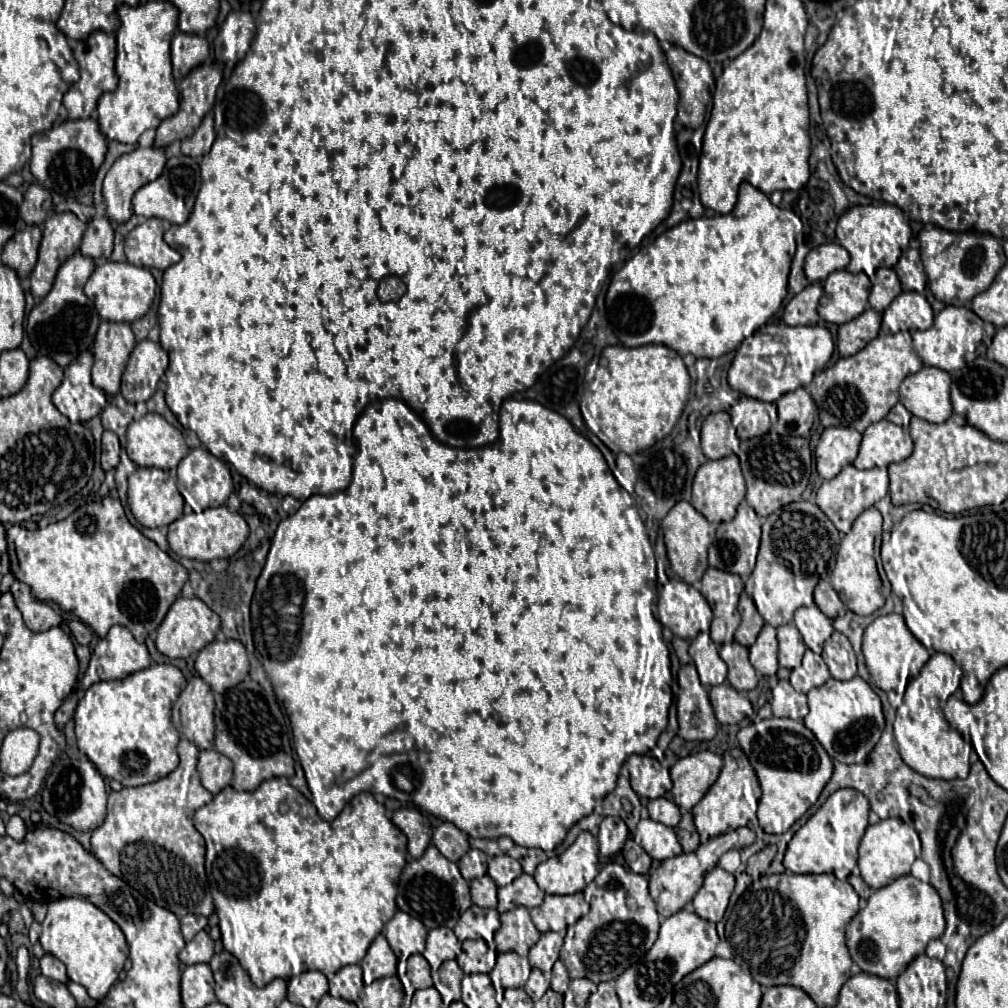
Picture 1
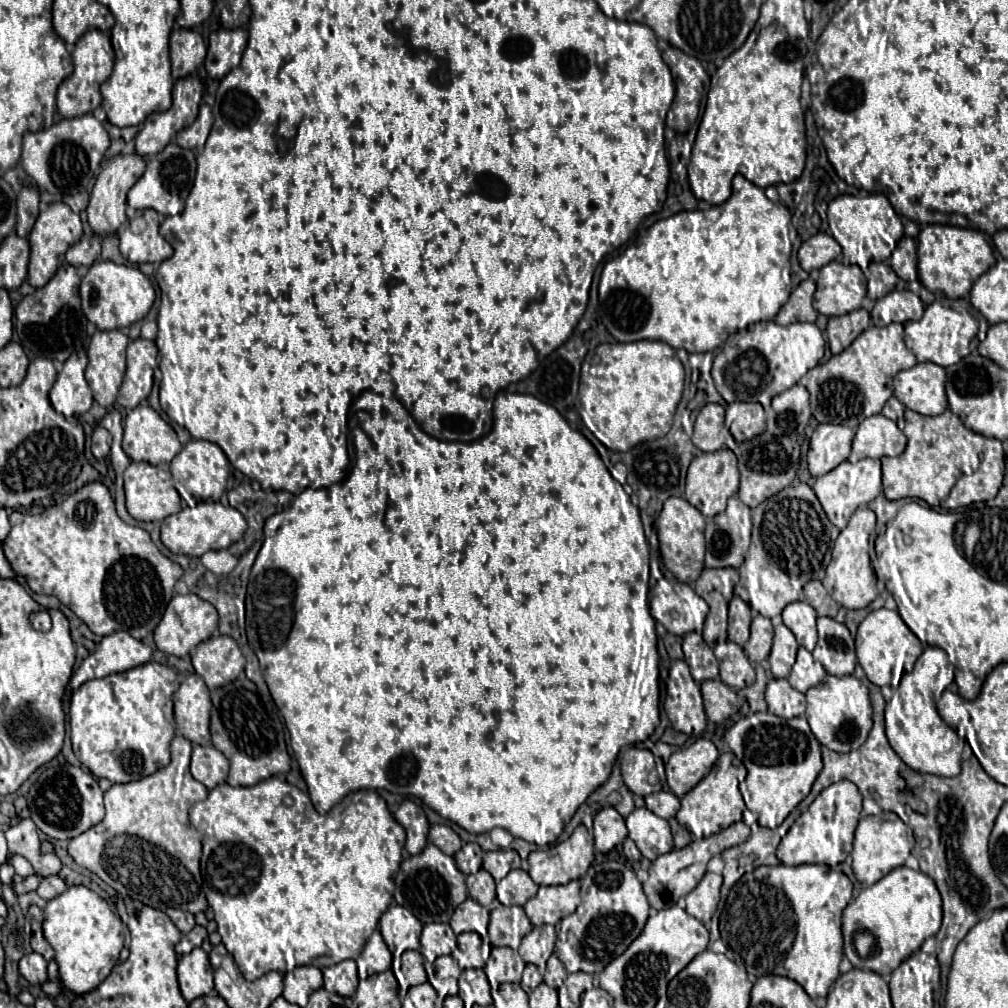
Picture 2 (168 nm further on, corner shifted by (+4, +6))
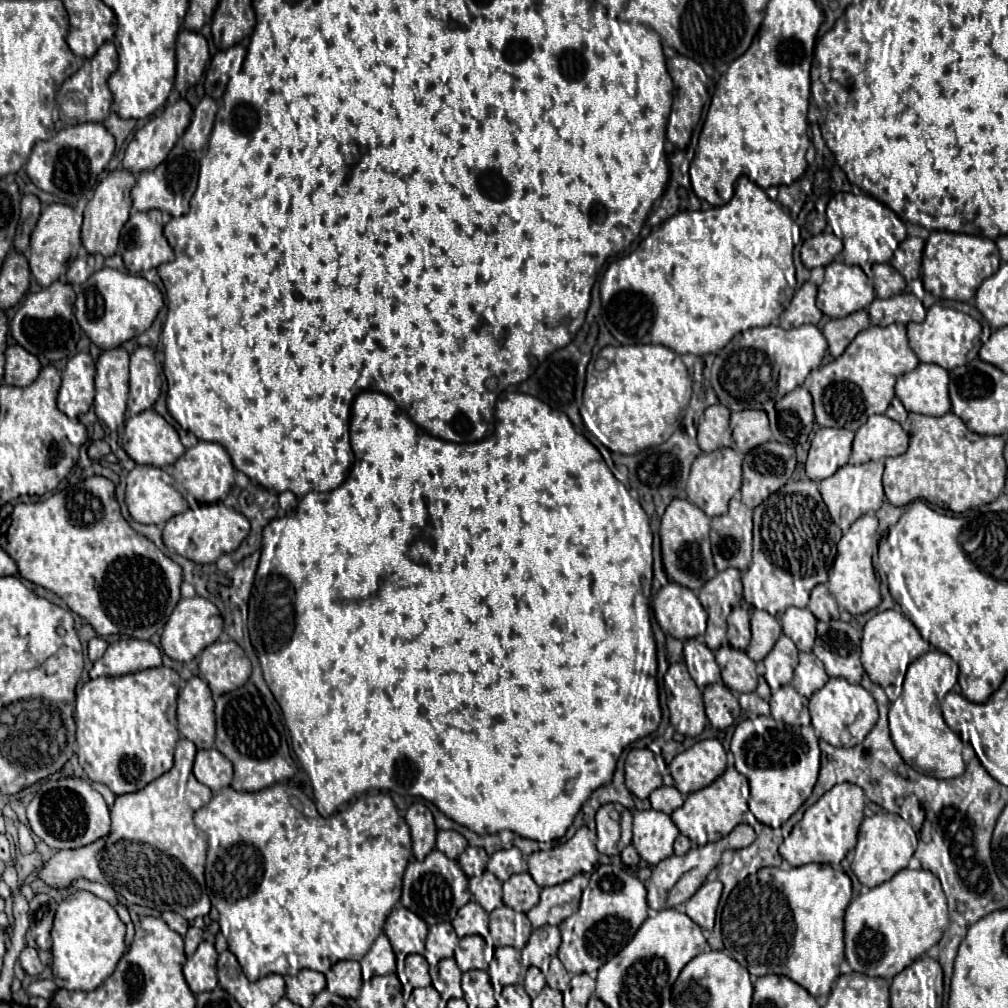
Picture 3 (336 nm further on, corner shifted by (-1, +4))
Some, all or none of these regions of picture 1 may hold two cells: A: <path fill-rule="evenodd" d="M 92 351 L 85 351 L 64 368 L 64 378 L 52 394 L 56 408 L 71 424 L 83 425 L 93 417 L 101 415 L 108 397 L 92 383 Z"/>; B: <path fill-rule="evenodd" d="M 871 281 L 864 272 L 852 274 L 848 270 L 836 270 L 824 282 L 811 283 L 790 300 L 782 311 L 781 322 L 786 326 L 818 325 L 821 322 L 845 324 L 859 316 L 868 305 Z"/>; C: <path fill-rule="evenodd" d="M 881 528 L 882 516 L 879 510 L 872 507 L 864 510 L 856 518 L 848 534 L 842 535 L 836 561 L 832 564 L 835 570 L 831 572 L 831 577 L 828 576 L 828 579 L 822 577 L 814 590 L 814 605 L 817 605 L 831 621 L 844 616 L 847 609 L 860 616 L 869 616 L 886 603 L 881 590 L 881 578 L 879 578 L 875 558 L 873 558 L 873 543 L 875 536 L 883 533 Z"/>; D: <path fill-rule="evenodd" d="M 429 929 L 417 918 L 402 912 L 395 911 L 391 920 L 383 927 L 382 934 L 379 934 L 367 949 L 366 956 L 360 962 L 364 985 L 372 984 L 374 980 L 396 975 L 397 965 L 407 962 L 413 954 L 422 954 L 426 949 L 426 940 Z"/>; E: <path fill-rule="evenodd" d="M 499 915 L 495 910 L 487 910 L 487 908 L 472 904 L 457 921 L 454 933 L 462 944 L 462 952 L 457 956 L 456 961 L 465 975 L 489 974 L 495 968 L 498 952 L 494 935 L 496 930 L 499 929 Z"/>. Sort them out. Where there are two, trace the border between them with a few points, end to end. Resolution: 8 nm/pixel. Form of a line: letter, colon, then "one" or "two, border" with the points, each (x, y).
A: one
B: two, border (823, 282), (821, 285), (823, 292), (816, 307), (816, 312), (821, 321)
C: two, border (828, 579), (840, 600), (848, 608)
D: two, border (382, 934), (388, 942), (397, 962)
E: two, border (494, 933), (491, 944), (482, 937), (467, 937), (459, 940)

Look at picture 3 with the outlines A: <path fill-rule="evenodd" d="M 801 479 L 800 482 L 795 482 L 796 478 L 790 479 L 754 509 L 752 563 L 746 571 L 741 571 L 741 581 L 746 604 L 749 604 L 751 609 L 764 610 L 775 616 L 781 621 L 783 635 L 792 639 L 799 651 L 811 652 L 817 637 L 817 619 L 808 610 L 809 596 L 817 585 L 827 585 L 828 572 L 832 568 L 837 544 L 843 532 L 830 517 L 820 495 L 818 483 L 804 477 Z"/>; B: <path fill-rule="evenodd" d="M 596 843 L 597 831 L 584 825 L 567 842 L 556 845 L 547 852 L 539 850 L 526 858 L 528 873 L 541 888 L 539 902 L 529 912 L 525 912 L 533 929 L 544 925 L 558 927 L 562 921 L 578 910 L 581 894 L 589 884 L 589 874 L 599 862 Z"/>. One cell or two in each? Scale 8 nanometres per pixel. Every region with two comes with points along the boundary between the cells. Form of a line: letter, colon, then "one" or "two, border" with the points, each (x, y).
A: two, border (807, 607), (790, 606), (780, 616), (780, 619)
B: two, border (588, 874), (586, 872), (576, 873), (569, 879), (541, 889)

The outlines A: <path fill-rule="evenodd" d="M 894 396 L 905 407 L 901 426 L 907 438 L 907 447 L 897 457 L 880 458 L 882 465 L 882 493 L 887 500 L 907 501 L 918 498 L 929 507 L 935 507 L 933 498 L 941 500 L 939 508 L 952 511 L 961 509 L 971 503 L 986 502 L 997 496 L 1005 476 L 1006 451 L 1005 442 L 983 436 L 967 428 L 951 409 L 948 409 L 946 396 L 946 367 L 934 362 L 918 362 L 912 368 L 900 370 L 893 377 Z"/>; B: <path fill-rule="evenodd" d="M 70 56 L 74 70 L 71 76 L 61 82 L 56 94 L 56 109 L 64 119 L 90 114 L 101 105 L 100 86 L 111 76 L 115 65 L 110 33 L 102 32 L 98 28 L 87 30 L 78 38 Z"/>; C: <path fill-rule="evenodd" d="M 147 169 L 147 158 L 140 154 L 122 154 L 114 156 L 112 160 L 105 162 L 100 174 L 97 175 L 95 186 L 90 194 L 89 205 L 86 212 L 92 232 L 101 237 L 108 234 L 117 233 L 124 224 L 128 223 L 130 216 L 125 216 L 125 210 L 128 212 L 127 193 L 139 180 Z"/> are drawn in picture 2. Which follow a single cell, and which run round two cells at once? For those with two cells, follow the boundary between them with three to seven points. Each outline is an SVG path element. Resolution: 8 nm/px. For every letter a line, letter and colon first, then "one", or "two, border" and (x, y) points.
A: two, border (906, 409), (912, 409), (927, 415), (936, 415), (948, 409)
B: one
C: one

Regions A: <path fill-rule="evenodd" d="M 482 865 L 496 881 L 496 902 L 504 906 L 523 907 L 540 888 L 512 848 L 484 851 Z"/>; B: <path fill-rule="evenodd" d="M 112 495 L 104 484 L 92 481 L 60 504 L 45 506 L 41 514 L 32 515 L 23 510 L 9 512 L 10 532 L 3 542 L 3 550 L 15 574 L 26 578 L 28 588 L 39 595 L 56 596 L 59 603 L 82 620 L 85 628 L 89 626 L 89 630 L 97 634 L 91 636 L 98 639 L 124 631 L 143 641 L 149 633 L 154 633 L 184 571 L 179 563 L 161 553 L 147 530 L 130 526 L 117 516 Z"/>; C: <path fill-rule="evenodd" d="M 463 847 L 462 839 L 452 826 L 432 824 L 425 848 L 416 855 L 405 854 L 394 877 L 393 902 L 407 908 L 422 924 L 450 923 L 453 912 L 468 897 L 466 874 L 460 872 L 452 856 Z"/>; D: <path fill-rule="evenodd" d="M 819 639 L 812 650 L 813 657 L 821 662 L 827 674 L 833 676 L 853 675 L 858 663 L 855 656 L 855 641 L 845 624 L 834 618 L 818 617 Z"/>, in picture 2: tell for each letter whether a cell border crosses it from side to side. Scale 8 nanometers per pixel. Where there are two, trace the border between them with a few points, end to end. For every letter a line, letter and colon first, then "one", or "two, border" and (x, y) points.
A: two, border (523, 867), (511, 869), (496, 881)
B: one
C: two, border (428, 841), (430, 840), (451, 857)
D: one

